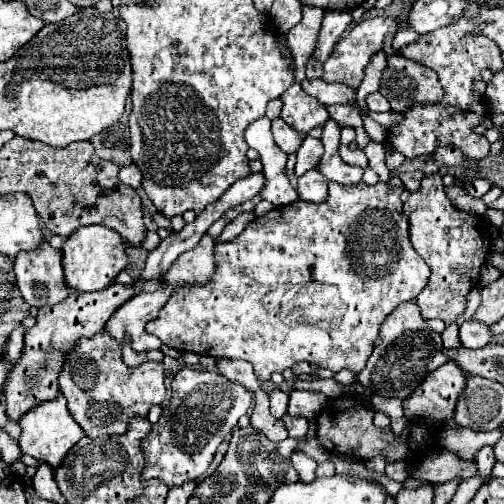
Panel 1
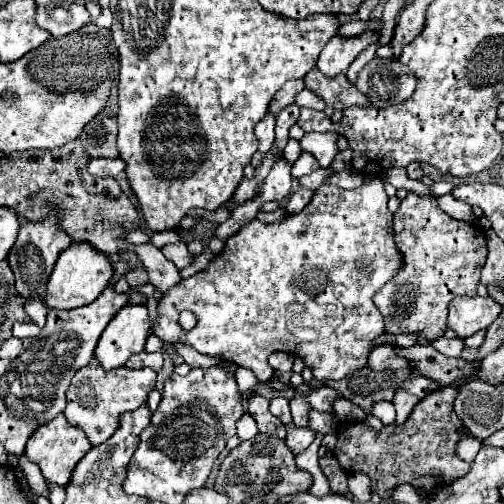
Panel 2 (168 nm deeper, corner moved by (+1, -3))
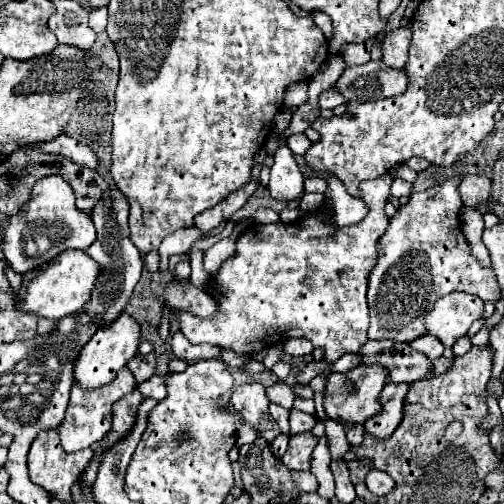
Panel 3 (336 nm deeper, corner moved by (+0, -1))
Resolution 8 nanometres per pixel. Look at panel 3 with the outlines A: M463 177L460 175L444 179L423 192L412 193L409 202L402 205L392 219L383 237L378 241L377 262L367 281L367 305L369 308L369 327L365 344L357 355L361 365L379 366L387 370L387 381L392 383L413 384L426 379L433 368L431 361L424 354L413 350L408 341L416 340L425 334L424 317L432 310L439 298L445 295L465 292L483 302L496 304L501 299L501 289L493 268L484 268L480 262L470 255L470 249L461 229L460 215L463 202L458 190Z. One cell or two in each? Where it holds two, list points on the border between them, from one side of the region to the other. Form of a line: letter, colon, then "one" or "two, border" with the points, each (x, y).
A: two, border (369, 339), (390, 339), (407, 343)

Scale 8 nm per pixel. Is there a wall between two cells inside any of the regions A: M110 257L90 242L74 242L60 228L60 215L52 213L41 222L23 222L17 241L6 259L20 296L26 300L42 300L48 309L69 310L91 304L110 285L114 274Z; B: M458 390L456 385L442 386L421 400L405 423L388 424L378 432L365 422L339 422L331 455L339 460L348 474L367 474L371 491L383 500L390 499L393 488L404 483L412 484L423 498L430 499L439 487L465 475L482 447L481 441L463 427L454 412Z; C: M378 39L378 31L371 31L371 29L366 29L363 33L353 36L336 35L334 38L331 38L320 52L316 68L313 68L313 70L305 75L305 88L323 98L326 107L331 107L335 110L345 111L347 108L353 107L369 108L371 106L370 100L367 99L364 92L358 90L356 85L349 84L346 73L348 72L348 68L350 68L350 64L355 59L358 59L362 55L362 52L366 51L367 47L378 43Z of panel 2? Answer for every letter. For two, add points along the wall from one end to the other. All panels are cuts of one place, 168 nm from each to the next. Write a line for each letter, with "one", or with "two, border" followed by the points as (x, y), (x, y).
A: two, border (73, 242), (58, 256), (52, 267), (46, 282), (44, 301)
B: two, border (463, 428), (458, 431), (454, 453), (469, 464)
C: two, border (316, 67), (328, 77), (340, 74), (345, 75)

